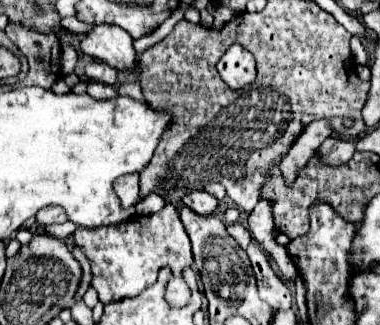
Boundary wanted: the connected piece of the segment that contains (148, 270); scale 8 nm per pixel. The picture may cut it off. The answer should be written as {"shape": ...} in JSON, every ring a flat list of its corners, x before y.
{"shape":[[166,204,160,212,150,216,136,214,122,224,110,224,94,230,76,230,74,246,80,248,88,258,92,268,92,286,104,304,122,300,126,296,138,296,156,282,158,270,162,266,182,270,194,262,190,238,178,218,174,204]]}

